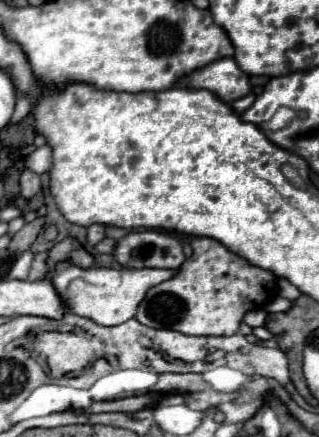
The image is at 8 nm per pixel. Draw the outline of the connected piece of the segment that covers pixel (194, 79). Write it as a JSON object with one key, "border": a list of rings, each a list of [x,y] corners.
{"border":[[[232,57],[202,67],[190,77],[184,77],[180,85],[188,85],[192,89],[210,89],[212,93],[218,93],[218,97],[222,97],[226,103],[246,97],[252,91],[250,77],[238,67]]]}

